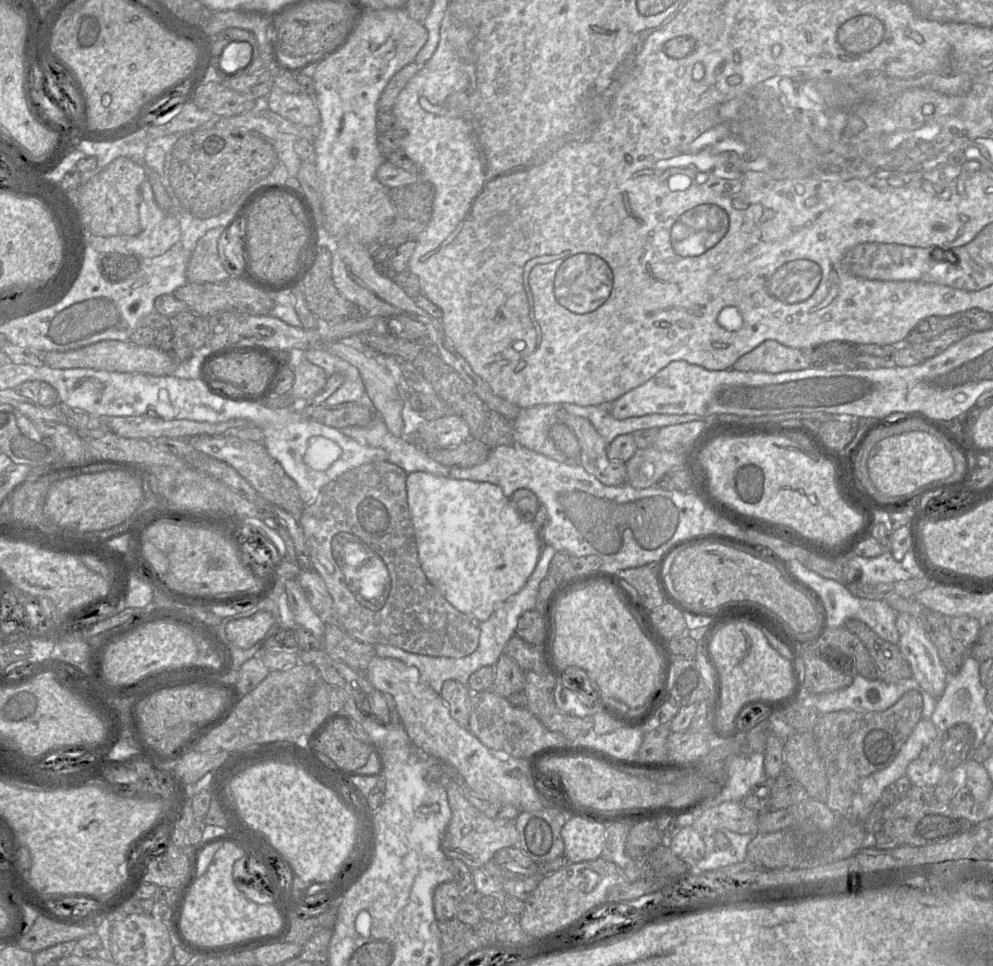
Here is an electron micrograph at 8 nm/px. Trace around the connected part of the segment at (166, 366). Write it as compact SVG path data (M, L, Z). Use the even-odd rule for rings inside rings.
M100 341L77 350L45 352L41 354L44 364L55 369L89 368L120 373L142 373L151 376L171 375L178 364L155 346L137 346L130 341Z

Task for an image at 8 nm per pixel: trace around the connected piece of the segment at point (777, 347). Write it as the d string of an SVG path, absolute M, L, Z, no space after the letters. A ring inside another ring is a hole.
M766 340L737 359L731 369L776 374L809 367L811 365L800 349L785 346L775 340Z

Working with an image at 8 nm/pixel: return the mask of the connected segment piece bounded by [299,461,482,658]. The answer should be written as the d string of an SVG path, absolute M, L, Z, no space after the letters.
M373 461L348 470L326 484L315 502L305 507L299 518L299 524L303 529L309 549L310 567L323 579L332 597L336 612L336 625L355 639L374 646L391 645L414 654L462 658L472 654L477 649L482 622L454 608L425 576L418 558L417 542L407 502L406 478L406 472L397 465L388 461Z

